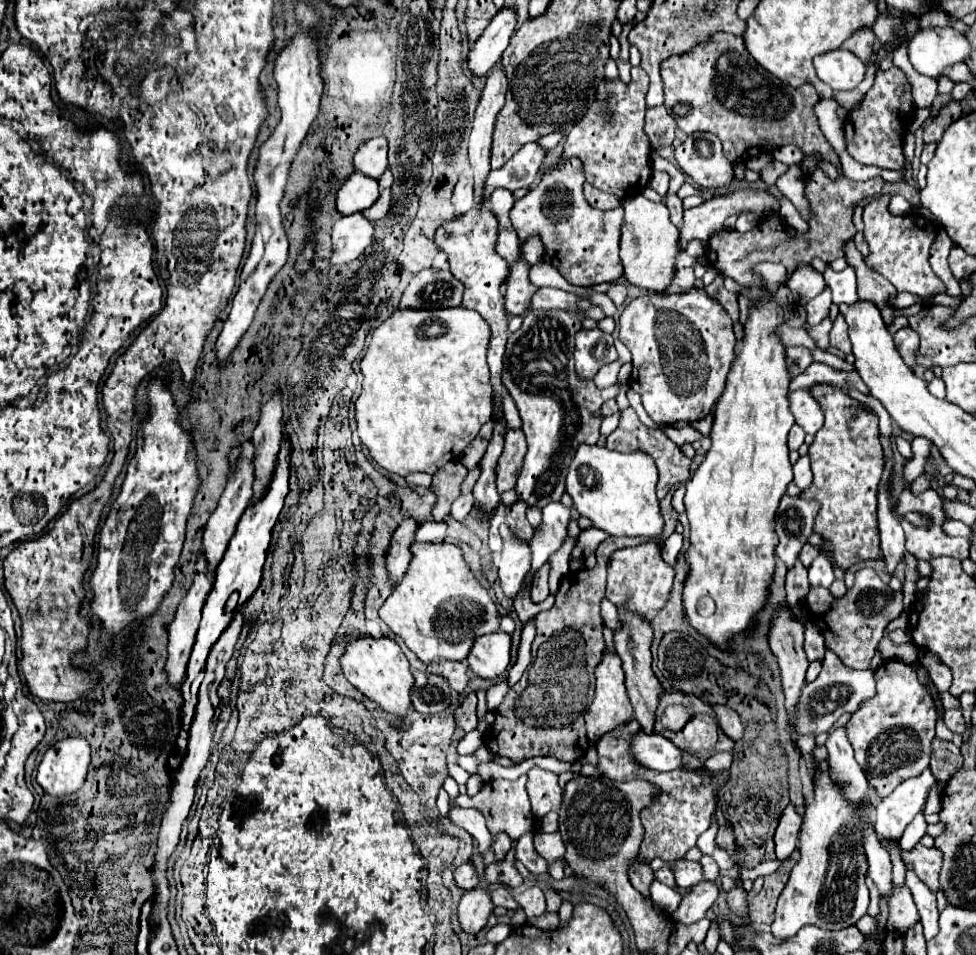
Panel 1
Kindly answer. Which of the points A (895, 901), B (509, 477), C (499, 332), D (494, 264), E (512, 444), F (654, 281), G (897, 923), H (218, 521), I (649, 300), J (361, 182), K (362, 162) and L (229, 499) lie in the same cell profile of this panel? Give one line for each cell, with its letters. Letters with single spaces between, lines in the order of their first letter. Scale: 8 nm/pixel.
A G
B E
C D
F
H L
I
J
K

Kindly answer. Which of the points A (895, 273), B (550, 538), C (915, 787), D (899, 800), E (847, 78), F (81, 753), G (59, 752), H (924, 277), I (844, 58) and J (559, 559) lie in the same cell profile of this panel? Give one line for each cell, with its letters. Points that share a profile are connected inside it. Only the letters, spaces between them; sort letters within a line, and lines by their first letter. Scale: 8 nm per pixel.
A H
B
C D
E I
F G
J

